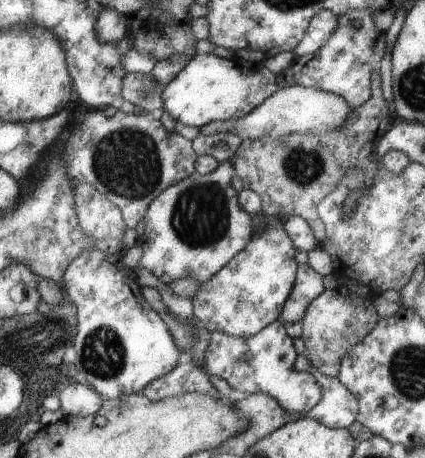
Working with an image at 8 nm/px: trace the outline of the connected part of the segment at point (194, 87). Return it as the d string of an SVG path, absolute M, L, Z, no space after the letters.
M196 53L191 62L165 85L162 92L163 110L176 122L197 126L211 121L233 121L249 114L277 89L281 88L275 73L264 63L254 63L237 57L219 58L209 53Z

